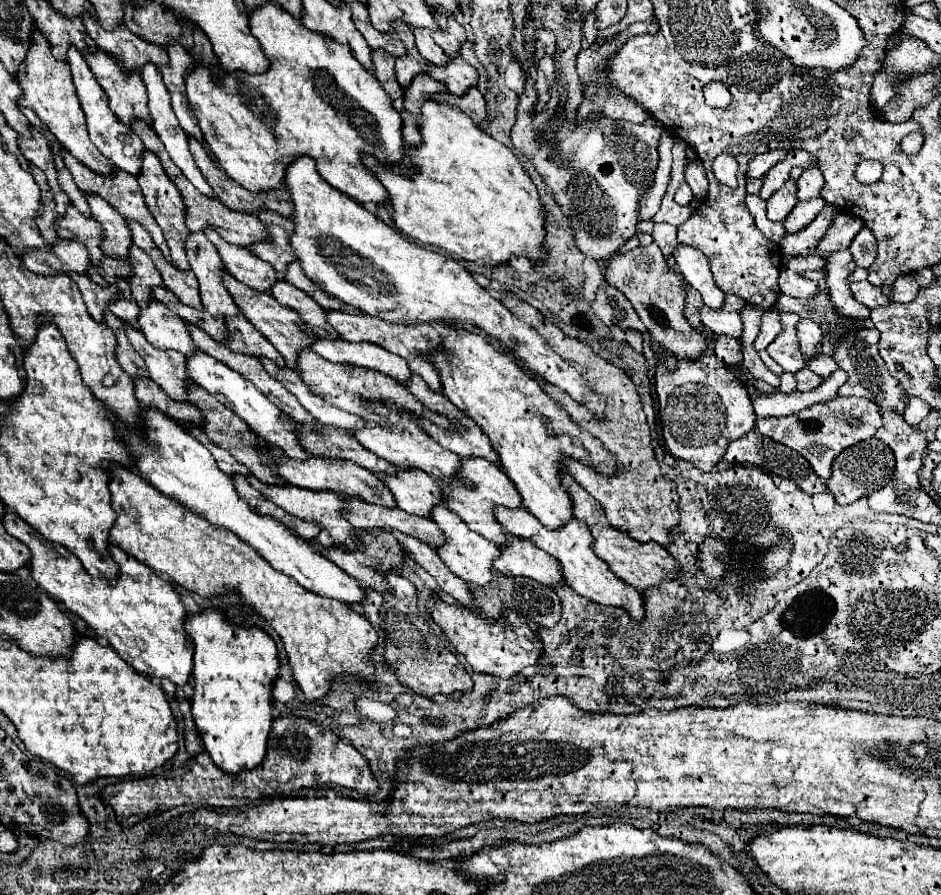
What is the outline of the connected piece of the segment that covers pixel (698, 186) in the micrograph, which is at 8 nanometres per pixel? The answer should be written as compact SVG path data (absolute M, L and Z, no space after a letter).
M692 160L686 166L686 182L692 188L694 196L704 198L708 194L708 178L706 178L706 172L704 172L704 166L700 160Z

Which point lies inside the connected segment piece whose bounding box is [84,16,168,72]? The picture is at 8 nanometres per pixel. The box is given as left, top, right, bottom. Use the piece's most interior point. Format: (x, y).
(135, 53)

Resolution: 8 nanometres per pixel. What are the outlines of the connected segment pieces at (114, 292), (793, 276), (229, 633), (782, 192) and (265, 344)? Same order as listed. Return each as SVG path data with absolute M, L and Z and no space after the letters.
M70 274L70 278L78 284L78 288L82 292L82 298L88 306L88 312L98 322L104 322L104 312L108 310L108 302L118 296L118 288L116 286L102 288L96 282L92 282L88 276L80 276L80 274Z
M782 270L778 282L780 282L780 290L792 298L810 298L816 294L816 282L806 280L790 270Z
M206 608L198 616L188 616L184 628L196 648L192 714L206 752L214 764L228 774L260 766L274 720L272 688L280 678L280 660L274 640L260 628L242 628L224 622L224 614L218 608Z
M788 180L780 190L776 190L768 198L768 220L770 222L782 222L792 212L796 202L798 202L798 198L796 198L796 182Z
M244 316L228 318L226 326L232 332L230 334L232 340L228 340L226 346L230 346L234 352L240 352L246 356L256 356L256 358L268 358L268 360L276 362L280 368L284 368L284 358L276 352L276 348L272 348L272 344Z

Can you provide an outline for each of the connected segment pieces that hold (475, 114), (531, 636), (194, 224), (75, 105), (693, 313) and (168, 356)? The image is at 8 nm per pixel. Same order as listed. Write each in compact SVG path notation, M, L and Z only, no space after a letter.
M470 88L468 94L464 96L452 96L452 94L434 94L432 100L440 102L440 104L452 104L456 108L460 108L464 114L468 114L480 128L486 128L484 124L488 124L488 114L484 108L484 98L478 92L478 88Z
M430 600L430 610L434 622L446 632L452 646L466 658L472 670L498 676L498 678L512 678L520 674L526 666L538 666L544 646L536 632L528 626L528 622L514 614L504 612L500 620L488 620L460 604L448 604L442 600Z
M166 158L166 166L164 166L164 172L168 174L168 178L176 184L176 188L180 190L182 198L184 198L184 204L186 204L186 226L190 232L204 232L206 228L212 228L214 232L218 232L226 242L230 244L236 244L240 248L250 248L252 244L256 242L264 242L268 240L268 232L266 232L266 226L260 224L260 220L252 214L242 214L242 212L234 212L230 208L226 208L218 198L206 198L204 194L196 192L196 188L186 180L184 174L180 174L180 170L174 170L174 164L170 162L170 158Z
M34 32L34 40L32 46L28 50L26 60L20 64L18 74L16 74L16 82L20 84L20 88L24 90L24 98L20 100L20 104L24 108L30 108L36 112L36 116L48 126L48 130L56 136L56 140L82 164L86 164L90 170L94 170L100 176L112 176L114 166L110 164L110 160L90 142L88 138L88 130L86 130L86 120L84 120L84 112L80 108L78 96L76 96L76 88L72 82L72 74L70 74L70 66L62 60L56 60L50 52L50 44L46 42L46 38L42 36L42 32Z
M689 286L685 287L687 293L686 308L684 308L684 318L688 318L688 324L692 324L692 328L696 330L704 330L706 326L702 326L702 320L700 320L700 310L704 306L701 295Z
M138 346L150 378L176 402L188 402L186 356L174 350L158 350L154 346Z

